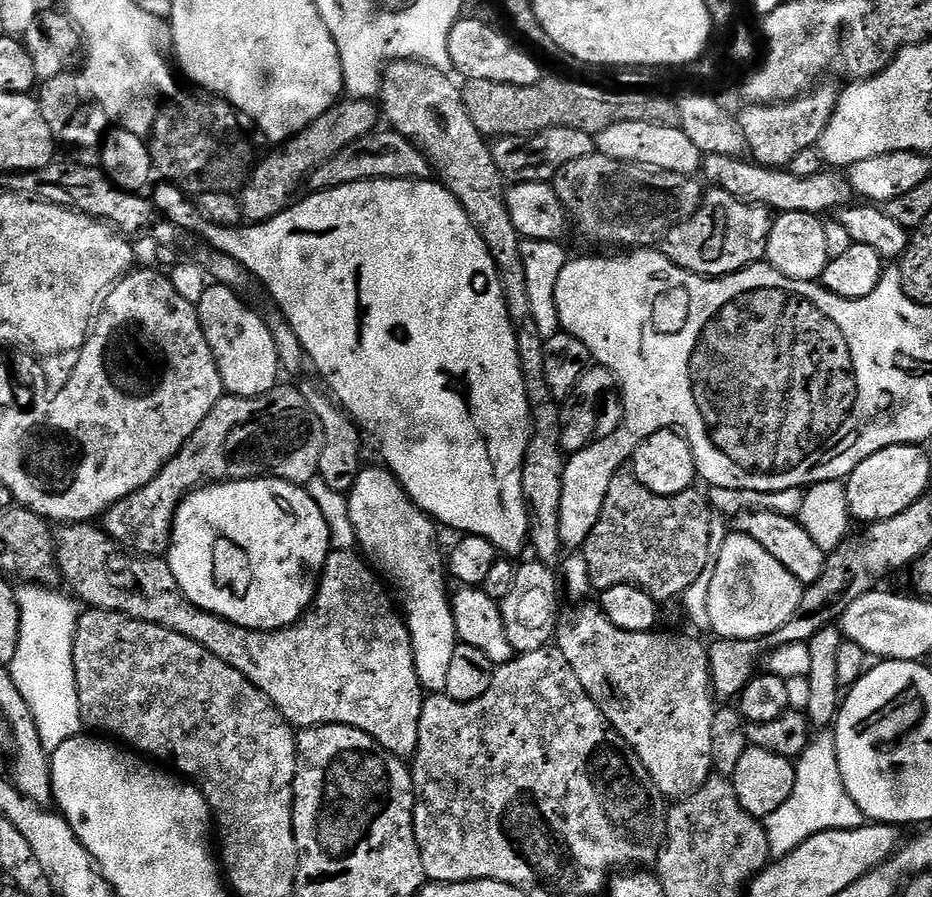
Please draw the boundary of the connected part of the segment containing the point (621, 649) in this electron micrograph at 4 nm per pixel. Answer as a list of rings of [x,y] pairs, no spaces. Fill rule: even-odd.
[[[581,602],[569,607],[569,612],[561,618],[556,628],[557,649],[566,658],[588,697],[604,711],[612,729],[623,738],[642,766],[646,766],[660,793],[665,798],[688,796],[714,770],[710,730],[718,704],[712,690],[709,649],[702,641],[692,636],[679,636],[676,632],[627,632],[606,618],[599,603],[590,603]]]

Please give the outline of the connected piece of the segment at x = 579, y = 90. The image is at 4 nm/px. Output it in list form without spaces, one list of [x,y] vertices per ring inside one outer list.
[[[558,77],[541,78],[534,86],[510,86],[502,82],[470,80],[463,85],[464,105],[470,114],[470,122],[486,138],[502,136],[530,137],[547,128],[569,128],[582,130],[591,136],[614,126],[618,122],[650,122],[654,126],[679,128],[680,115],[676,109],[677,101],[667,100],[664,96],[647,96],[644,92],[603,92],[592,84],[579,84],[576,80],[559,80]]]

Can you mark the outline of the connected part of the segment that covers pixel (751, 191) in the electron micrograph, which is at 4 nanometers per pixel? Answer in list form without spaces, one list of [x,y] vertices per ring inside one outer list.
[[[707,154],[702,160],[703,179],[708,179],[712,188],[738,198],[744,204],[756,204],[776,214],[805,212],[811,216],[823,217],[824,212],[831,208],[839,210],[853,203],[854,193],[843,171],[824,170],[828,172],[816,172],[813,176],[802,177],[801,180],[788,171],[792,170],[765,168],[763,164],[757,164],[751,159],[726,154]]]

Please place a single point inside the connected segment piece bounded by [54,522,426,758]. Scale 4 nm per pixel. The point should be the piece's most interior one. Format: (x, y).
(349, 660)

